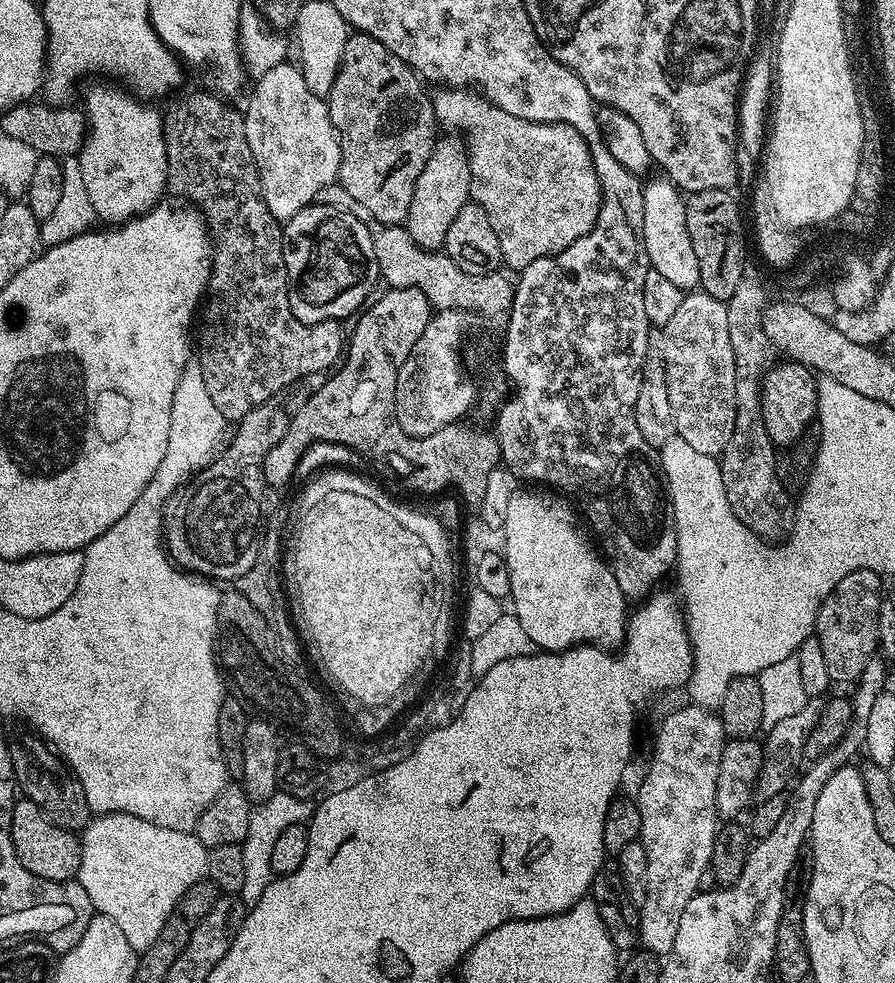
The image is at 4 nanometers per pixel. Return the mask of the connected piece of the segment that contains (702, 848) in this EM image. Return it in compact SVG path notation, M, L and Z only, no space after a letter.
M691 702L685 708L676 708L660 724L656 732L656 745L652 748L652 761L648 764L648 773L634 793L638 810L642 814L642 830L639 841L646 850L646 874L642 891L644 905L639 905L640 944L643 951L657 957L667 956L670 946L674 946L674 938L678 934L678 922L682 922L682 910L686 910L686 902L701 891L700 884L706 880L709 871L711 854L714 850L718 829L716 815L716 787L718 786L718 770L722 762L726 737L724 723L713 709L703 708Z

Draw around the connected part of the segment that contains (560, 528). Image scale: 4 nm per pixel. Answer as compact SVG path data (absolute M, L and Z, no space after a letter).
M517 490L514 498L510 498L502 529L502 555L510 570L510 604L514 606L515 616L522 622L523 629L533 639L537 649L546 652L565 652L578 644L594 644L605 650L623 645L630 612L624 609L626 598L618 586L618 578L614 578L611 563L598 551L589 533L580 529L576 521L577 509L563 495L548 490L532 491L536 492Z

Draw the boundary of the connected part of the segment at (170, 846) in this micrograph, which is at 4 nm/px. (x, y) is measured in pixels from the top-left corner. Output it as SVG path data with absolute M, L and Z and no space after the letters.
M106 812L89 819L88 827L83 829L80 840L80 870L78 882L90 894L93 909L99 915L110 918L118 930L122 930L126 942L135 952L145 952L158 938L174 902L190 890L199 880L205 879L208 871L208 849L192 832L170 830L166 826L154 826L134 814L125 812Z

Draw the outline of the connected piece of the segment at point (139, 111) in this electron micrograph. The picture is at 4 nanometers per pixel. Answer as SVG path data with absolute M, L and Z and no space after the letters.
M107 83L94 85L84 96L82 111L89 126L78 159L93 213L109 225L119 226L157 207L156 199L166 192L168 163L162 112L123 87Z

